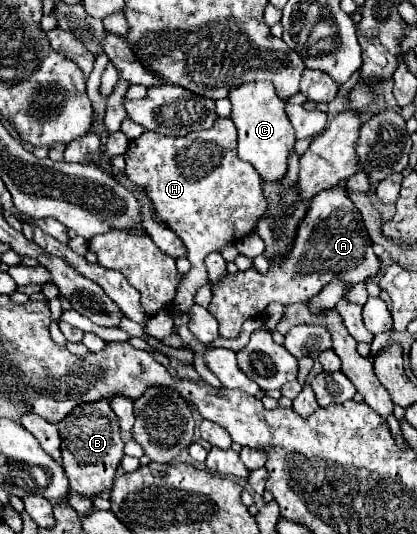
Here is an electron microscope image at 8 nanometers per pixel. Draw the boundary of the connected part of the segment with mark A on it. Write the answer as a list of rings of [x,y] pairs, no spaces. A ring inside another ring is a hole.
[[[329,188],[319,192],[299,224],[295,246],[289,252],[287,260],[279,266],[269,266],[267,274],[259,274],[255,268],[247,272],[237,272],[237,276],[227,276],[219,284],[211,284],[213,300],[209,312],[219,322],[219,334],[223,338],[235,338],[241,330],[241,324],[247,318],[259,316],[267,304],[279,300],[311,300],[323,290],[333,278],[341,278],[349,284],[357,284],[375,276],[379,270],[379,258],[373,254],[371,240],[363,228],[359,210],[347,196],[345,188]]]

